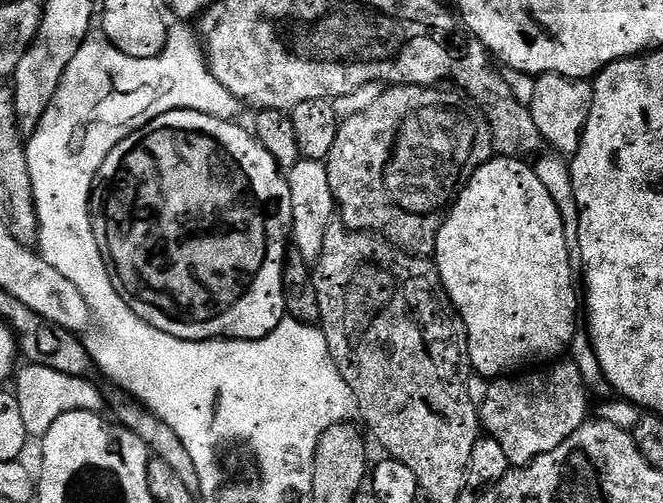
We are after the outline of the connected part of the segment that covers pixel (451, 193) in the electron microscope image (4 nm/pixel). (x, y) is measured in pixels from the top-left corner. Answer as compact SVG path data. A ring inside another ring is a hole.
M419 84L385 87L366 110L341 123L326 161L334 204L339 215L340 212L344 215L343 223L356 230L379 232L390 243L413 254L428 254L435 249L450 205L455 201L466 173L473 167L476 139L480 132L488 132L488 121L481 109L455 91L440 91L444 90Z

